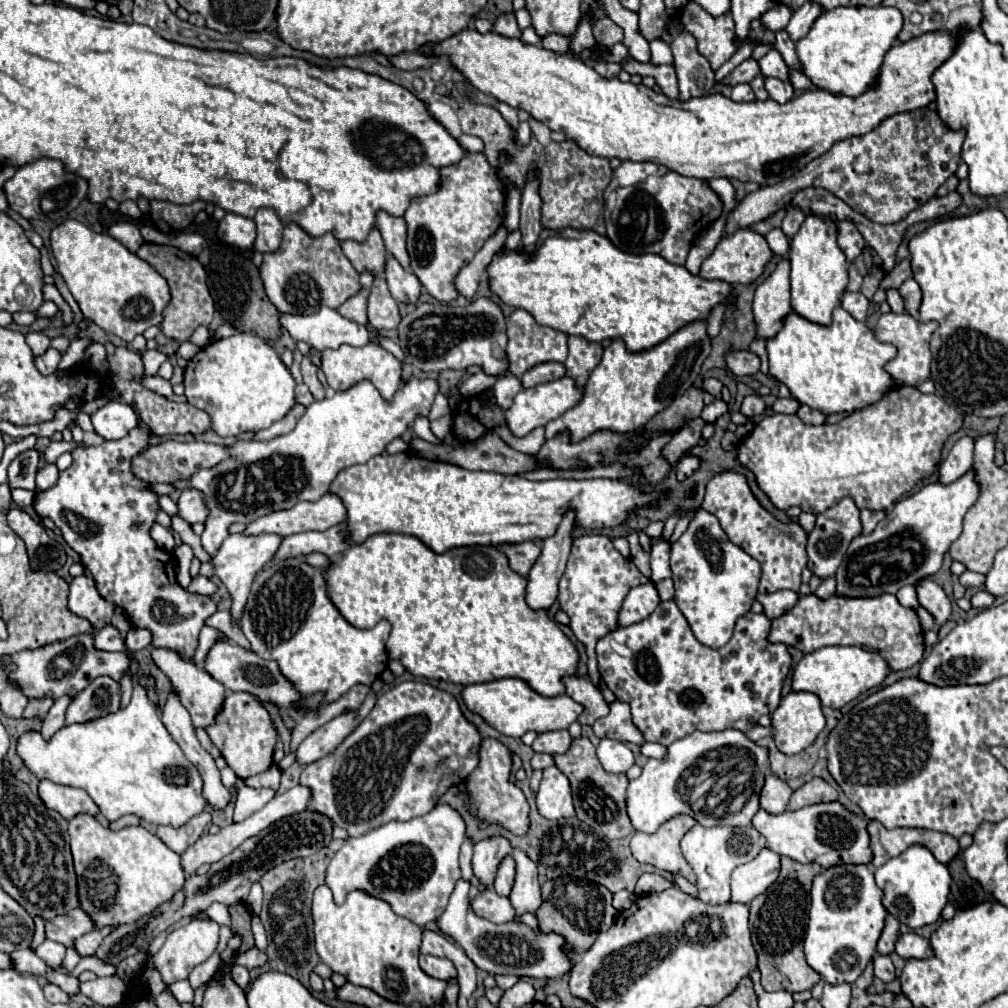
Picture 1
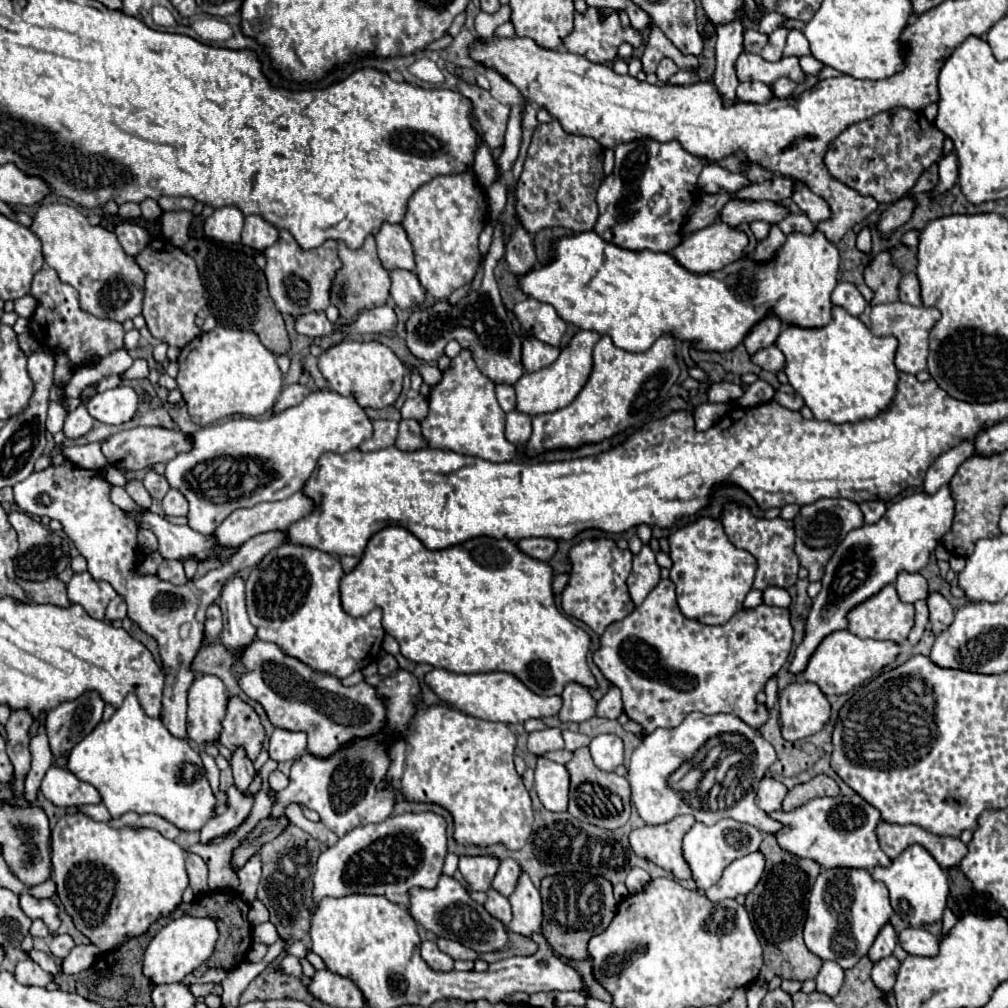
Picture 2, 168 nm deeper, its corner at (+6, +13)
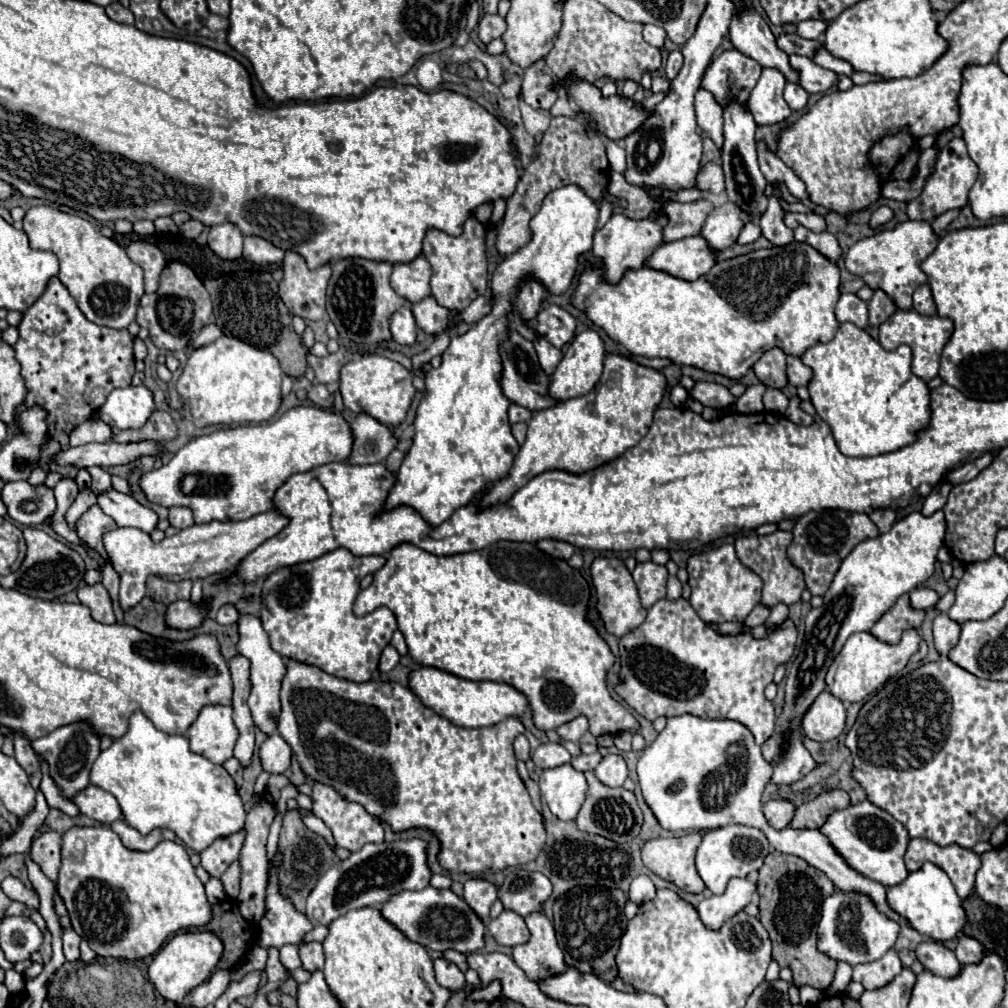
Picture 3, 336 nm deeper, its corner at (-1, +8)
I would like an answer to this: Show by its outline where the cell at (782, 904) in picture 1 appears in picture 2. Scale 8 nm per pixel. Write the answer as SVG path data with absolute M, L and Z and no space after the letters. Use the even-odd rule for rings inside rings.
M765 835L763 843L759 847L765 855L765 873L761 881L755 885L751 893L747 893L745 899L745 909L755 923L757 937L761 939L763 947L763 967L759 971L759 977L769 983L775 975L781 979L815 979L815 975L821 969L821 959L813 955L805 943L803 943L803 923L807 915L807 889L813 887L815 877L821 871L821 865L813 859L803 859L803 869L801 869L801 859L797 855L791 855L783 851L773 835Z

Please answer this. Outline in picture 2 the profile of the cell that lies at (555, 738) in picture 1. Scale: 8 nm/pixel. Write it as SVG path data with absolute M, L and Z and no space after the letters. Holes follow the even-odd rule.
M547 727L543 731L529 733L527 747L533 755L543 755L545 751L563 749L565 743L563 743L563 737L561 737L561 729L559 727Z

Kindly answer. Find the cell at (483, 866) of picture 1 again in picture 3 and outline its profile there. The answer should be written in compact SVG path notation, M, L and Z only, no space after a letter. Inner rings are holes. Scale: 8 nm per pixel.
M472 878L464 884L464 902L476 912L476 916L480 916L480 920L484 920L484 924L490 920L490 908L496 898L498 888L486 880Z

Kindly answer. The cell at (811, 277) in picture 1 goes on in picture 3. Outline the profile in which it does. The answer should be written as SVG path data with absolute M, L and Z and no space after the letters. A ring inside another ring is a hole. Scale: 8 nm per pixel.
M790 242L786 246L756 250L732 258L730 262L724 260L724 264L726 266L720 268L714 284L708 282L706 276L696 282L686 282L666 272L640 268L628 270L622 282L612 286L602 280L604 270L594 262L594 266L586 268L580 276L580 284L572 300L576 308L582 308L596 326L604 328L606 334L632 356L668 358L678 366L694 366L732 380L746 376L760 356L772 348L780 348L788 356L802 356L814 344L834 338L838 328L834 308L840 296L840 270L818 250L802 242Z

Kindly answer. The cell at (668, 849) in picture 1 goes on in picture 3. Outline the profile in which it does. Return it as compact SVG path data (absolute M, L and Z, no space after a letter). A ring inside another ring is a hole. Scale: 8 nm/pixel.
M698 832L680 838L650 840L642 848L642 862L656 876L674 882L680 890L700 894L706 888L694 866L694 856L700 840L702 838Z

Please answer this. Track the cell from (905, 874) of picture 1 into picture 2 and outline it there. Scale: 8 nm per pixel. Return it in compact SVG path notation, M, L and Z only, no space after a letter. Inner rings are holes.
M909 845L897 859L891 861L889 867L875 867L871 875L873 879L883 881L887 885L893 911L909 925L917 927L941 919L943 909L947 905L949 879L947 871L933 859L933 855L929 855L929 851L925 851L925 847Z

